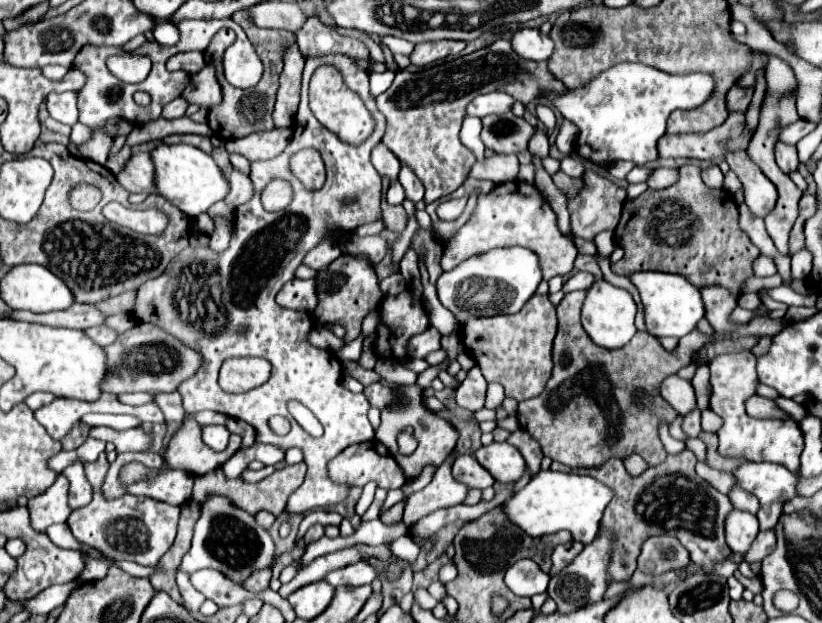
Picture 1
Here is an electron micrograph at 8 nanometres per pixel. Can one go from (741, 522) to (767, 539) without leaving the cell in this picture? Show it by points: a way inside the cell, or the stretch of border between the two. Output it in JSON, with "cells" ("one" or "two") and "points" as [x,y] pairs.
{"cells":"two","points":[[743,556],[745,555],[745,552],[749,551],[749,548],[752,548],[752,543],[754,543],[756,537],[760,534],[761,530]]}

